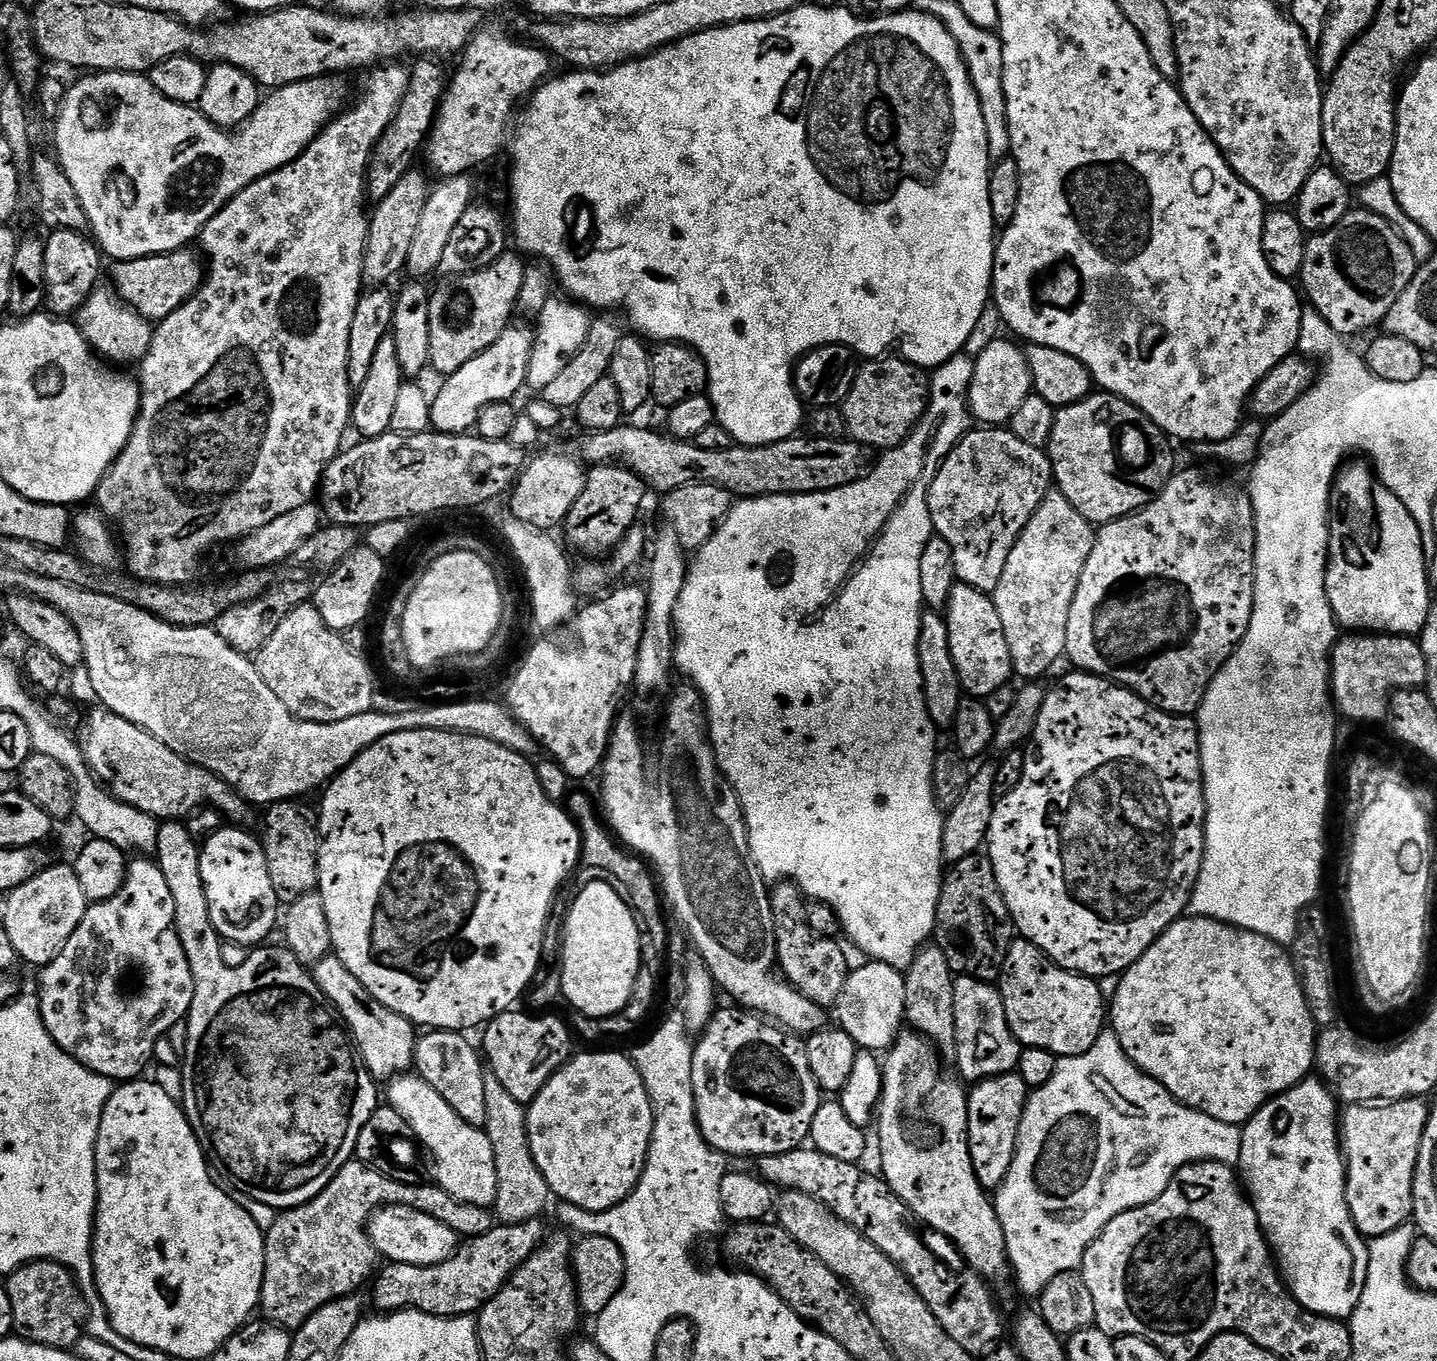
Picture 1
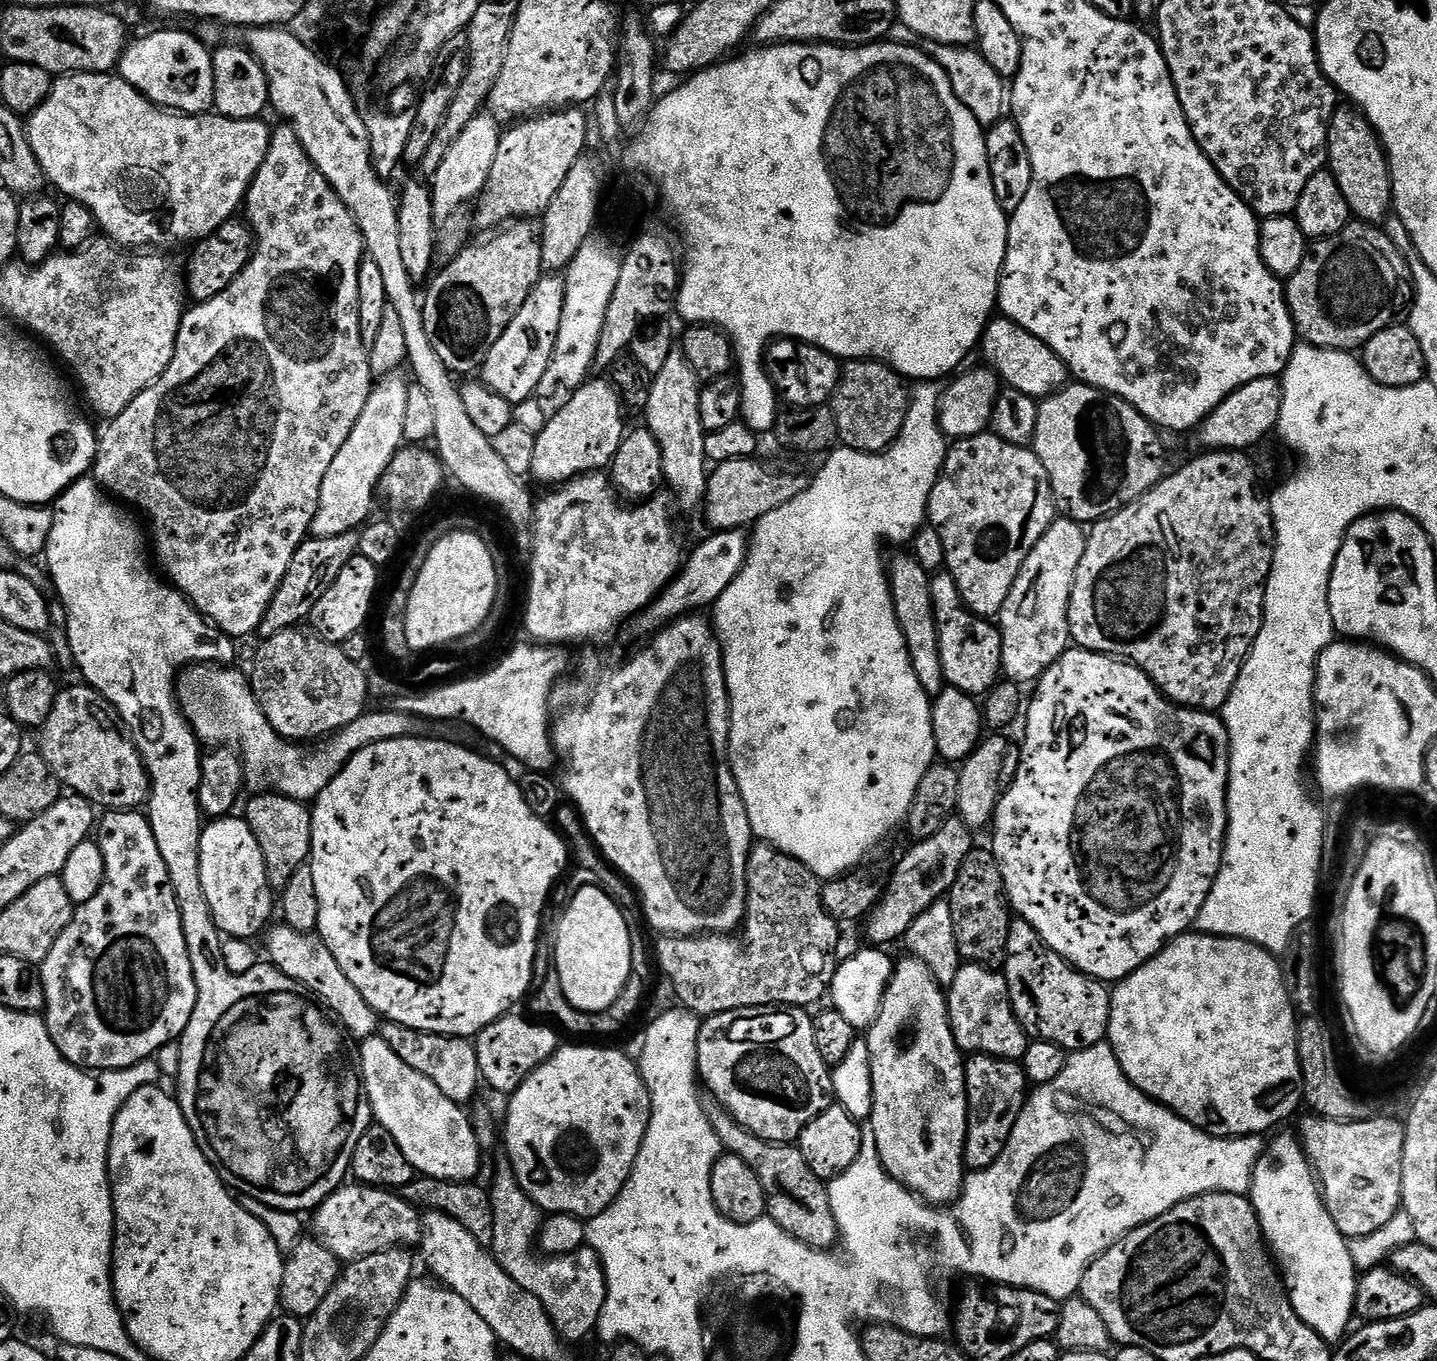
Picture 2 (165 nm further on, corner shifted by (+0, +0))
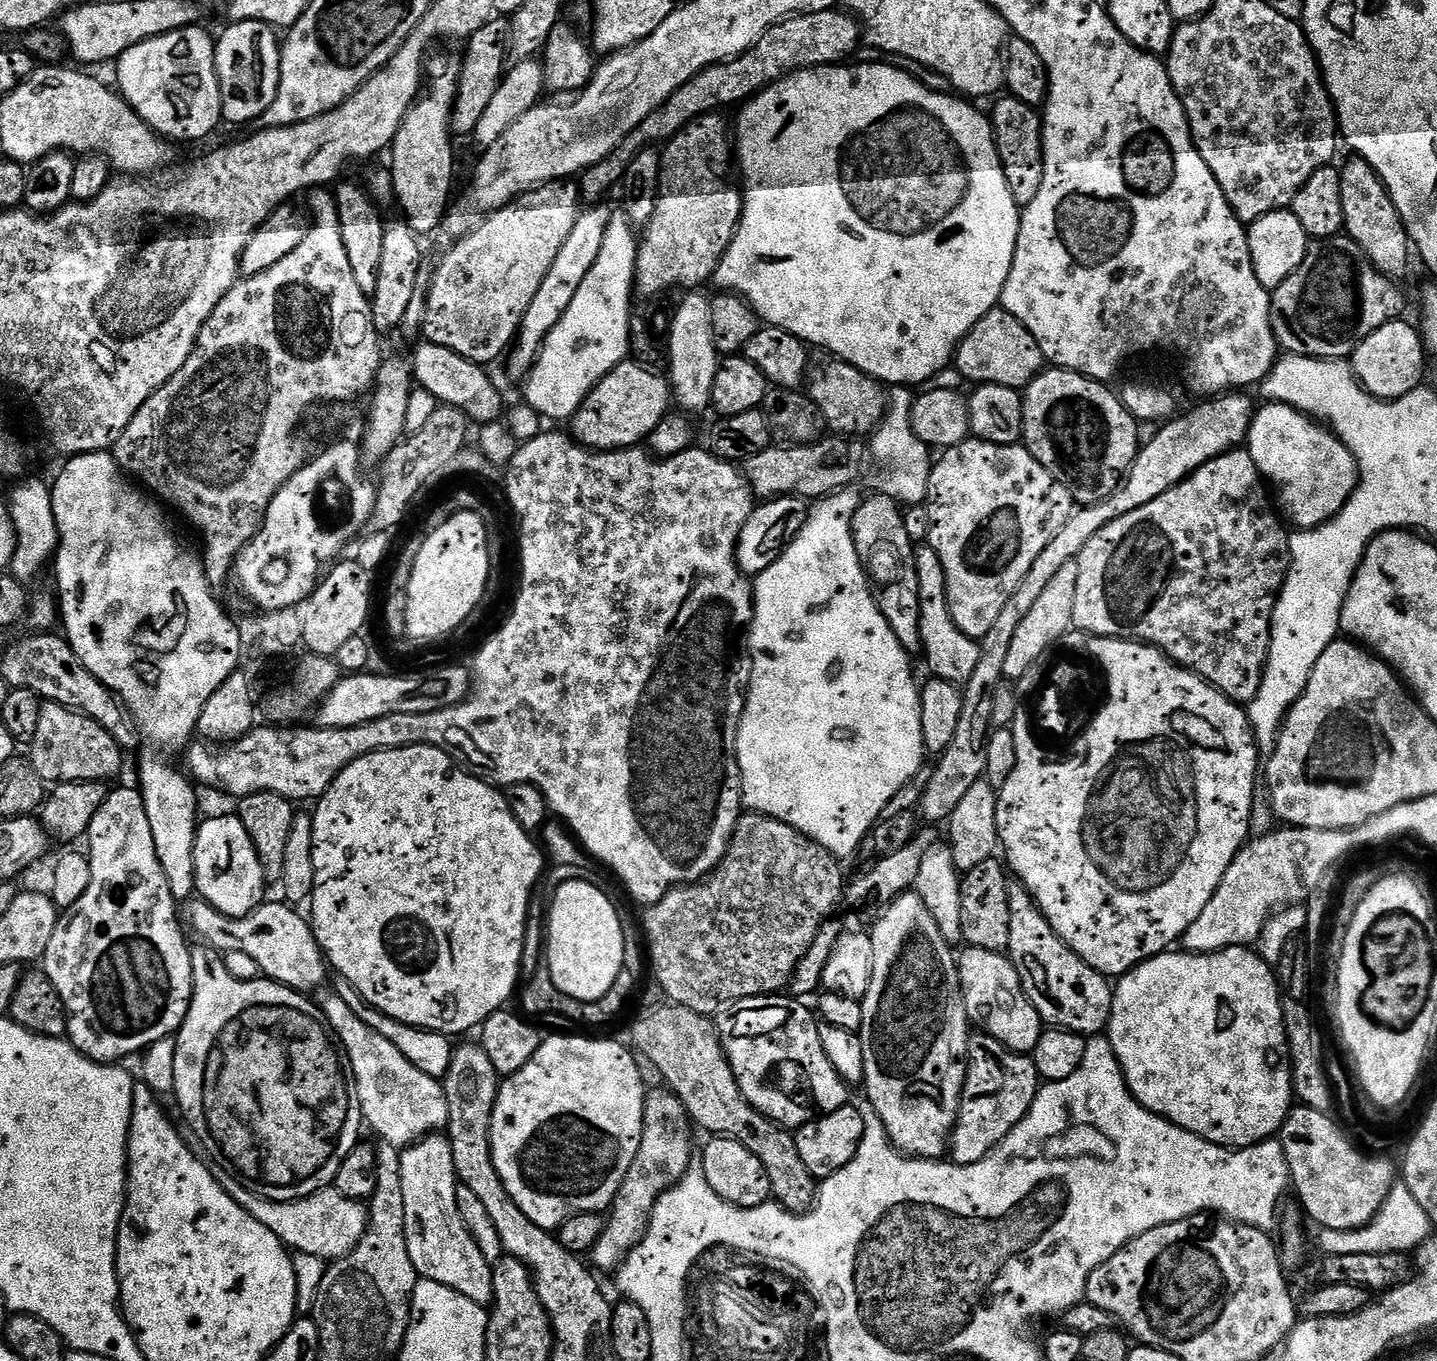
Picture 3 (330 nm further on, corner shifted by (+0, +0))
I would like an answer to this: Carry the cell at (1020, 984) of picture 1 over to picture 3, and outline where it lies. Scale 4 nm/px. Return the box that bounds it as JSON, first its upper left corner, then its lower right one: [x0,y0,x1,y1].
[1007,886,1113,1038]

